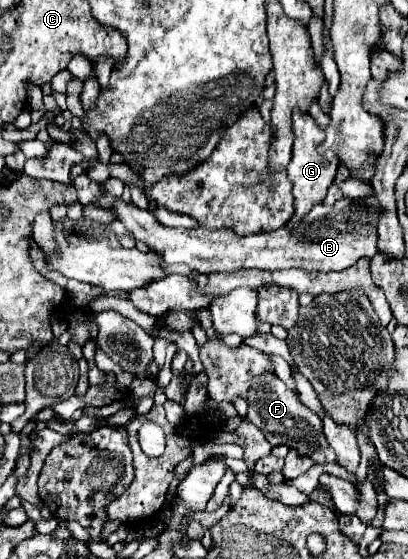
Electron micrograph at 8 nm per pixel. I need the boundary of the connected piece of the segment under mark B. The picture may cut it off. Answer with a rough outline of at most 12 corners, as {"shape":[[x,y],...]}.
{"shape":[[375,197],[313,207],[295,227],[241,237],[119,221],[197,273],[347,269],[377,253]]}

